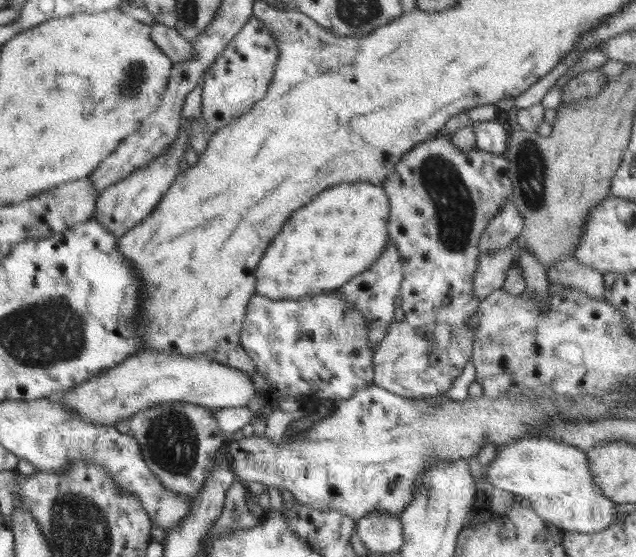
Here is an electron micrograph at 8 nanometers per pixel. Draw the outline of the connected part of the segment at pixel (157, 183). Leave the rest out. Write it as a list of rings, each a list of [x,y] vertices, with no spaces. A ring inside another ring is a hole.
[[[185,119],[180,124],[180,133],[176,141],[161,156],[155,157],[147,166],[98,194],[92,219],[104,226],[115,238],[121,238],[128,230],[145,220],[180,173],[179,163],[185,156],[185,149],[189,144],[184,124]]]

